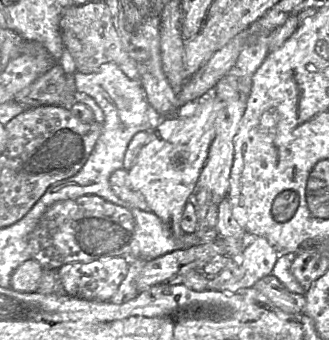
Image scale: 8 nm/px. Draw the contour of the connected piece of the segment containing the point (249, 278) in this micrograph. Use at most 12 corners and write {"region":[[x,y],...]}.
{"region":[[244,234],[238,280],[224,291],[252,288],[272,274],[279,252]]}

